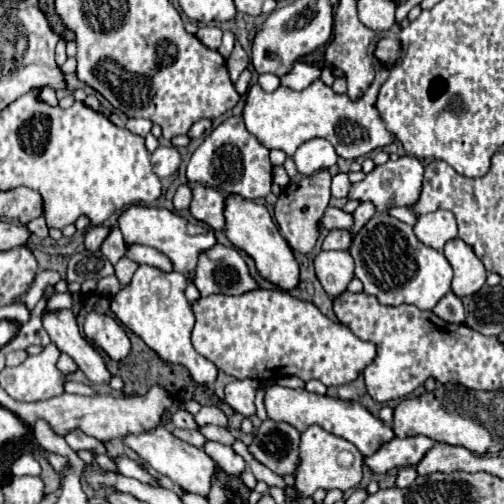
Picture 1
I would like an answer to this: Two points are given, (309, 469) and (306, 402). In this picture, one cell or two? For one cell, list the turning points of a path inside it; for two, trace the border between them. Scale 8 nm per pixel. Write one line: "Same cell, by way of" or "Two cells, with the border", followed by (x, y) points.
Two cells, with the border (301, 433), (312, 426), (312, 424), (317, 424), (324, 428), (326, 432), (344, 438), (344, 440), (354, 444), (363, 456)

